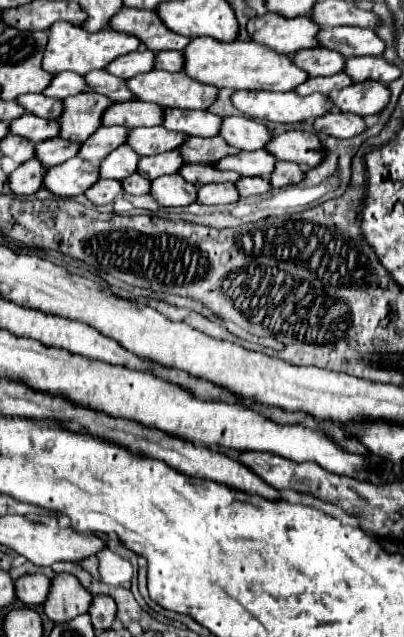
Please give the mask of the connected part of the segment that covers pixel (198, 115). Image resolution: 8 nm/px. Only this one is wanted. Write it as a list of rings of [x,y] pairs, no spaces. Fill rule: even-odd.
[[[167,109],[163,127],[171,131],[181,131],[193,137],[215,137],[219,135],[223,119],[211,111],[183,111]]]

